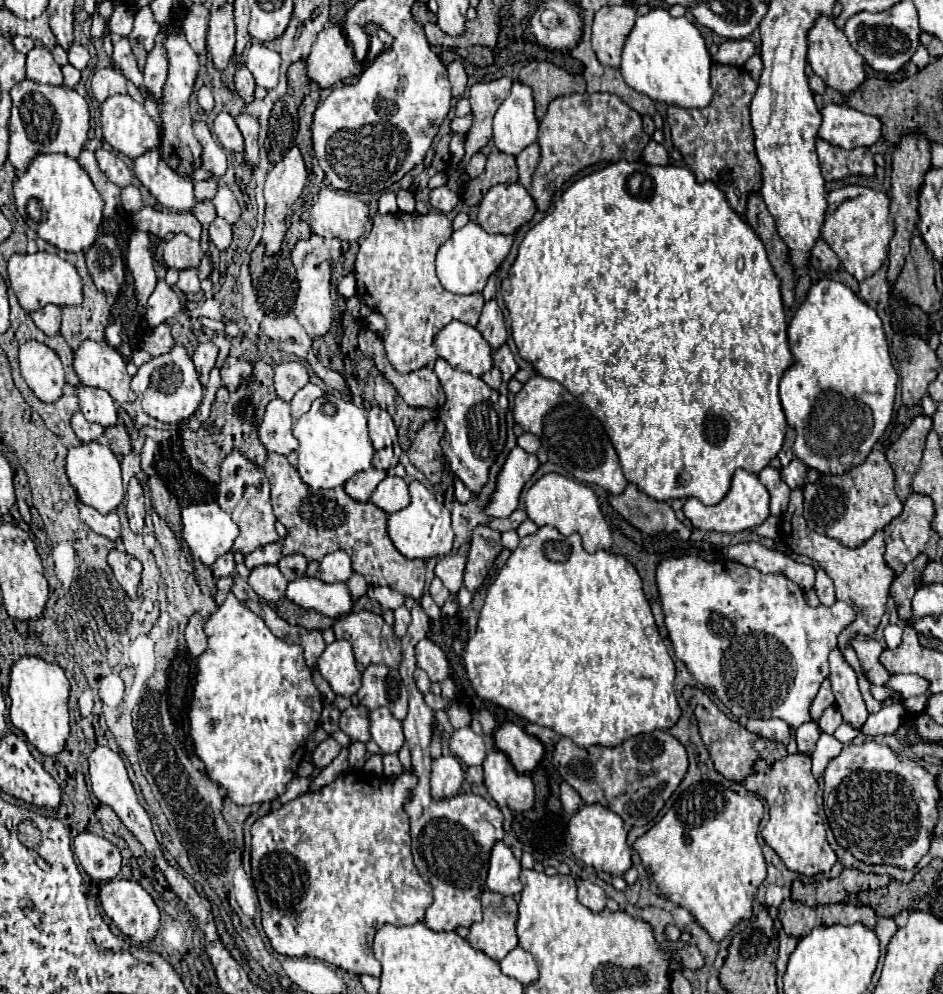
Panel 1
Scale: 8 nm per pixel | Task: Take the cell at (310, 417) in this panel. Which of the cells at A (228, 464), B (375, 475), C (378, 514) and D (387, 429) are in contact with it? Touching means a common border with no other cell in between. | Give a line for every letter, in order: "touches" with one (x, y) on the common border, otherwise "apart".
A: apart
B: touches (357, 472)
C: touches (312, 487)
D: touches (367, 431)

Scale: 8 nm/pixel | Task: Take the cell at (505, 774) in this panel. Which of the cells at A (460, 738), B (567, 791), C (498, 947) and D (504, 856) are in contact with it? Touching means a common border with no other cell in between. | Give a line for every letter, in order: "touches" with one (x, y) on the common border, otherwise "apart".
A: touches (484, 757)
B: apart
C: apart
D: apart

